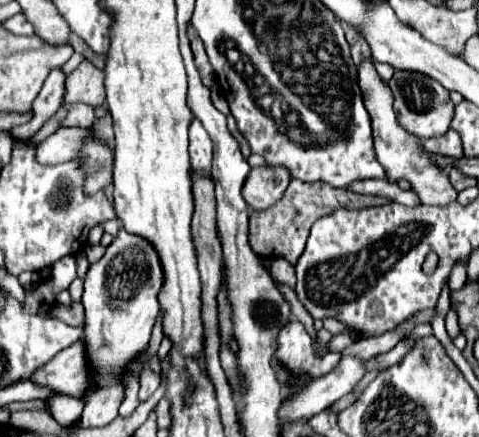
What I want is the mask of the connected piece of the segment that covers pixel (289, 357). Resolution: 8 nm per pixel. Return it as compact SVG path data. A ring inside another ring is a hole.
M291 319L277 337L277 349L273 353L273 361L285 367L291 377L287 383L289 393L309 385L309 381L327 375L339 363L339 353L333 357L317 357L313 353L313 339L305 331L303 323Z

